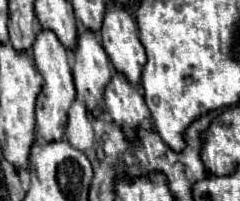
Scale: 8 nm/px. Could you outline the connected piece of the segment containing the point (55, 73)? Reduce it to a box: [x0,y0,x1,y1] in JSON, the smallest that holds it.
[32,28,76,142]

